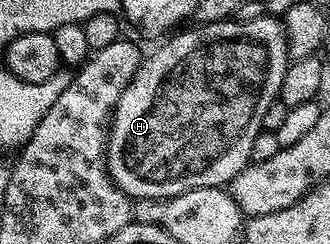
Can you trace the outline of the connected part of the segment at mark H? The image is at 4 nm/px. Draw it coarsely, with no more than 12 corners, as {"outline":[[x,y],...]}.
{"outline":[[281,18],[171,34],[120,95],[131,200],[225,188],[292,60]]}

